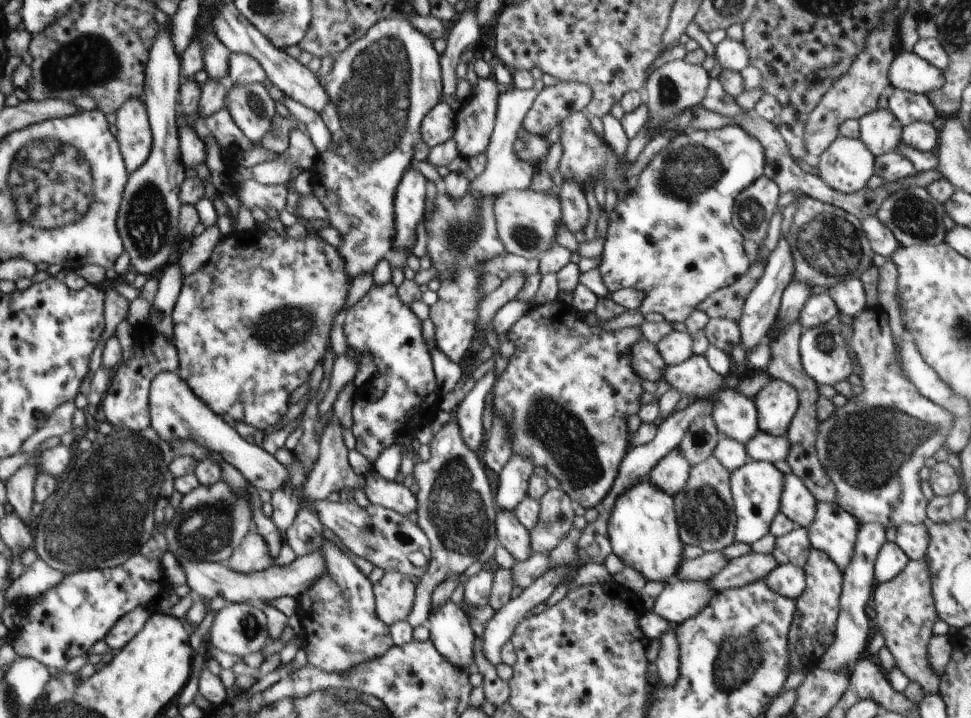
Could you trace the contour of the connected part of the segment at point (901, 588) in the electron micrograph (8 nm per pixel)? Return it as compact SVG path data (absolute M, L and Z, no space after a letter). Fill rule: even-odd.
M925 559L909 560L908 565L893 580L876 583L874 587L873 631L884 636L885 646L895 659L895 667L920 684L925 694L938 693L940 680L928 665L928 644L933 626L939 620L932 595L931 573Z

